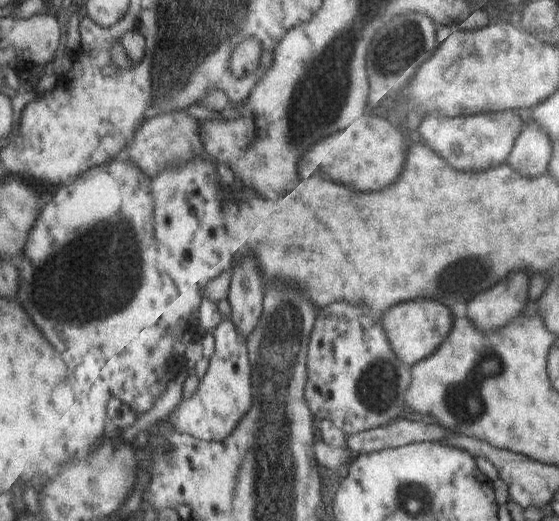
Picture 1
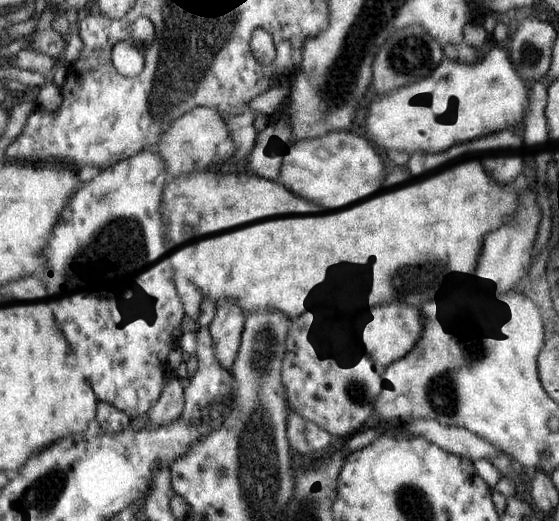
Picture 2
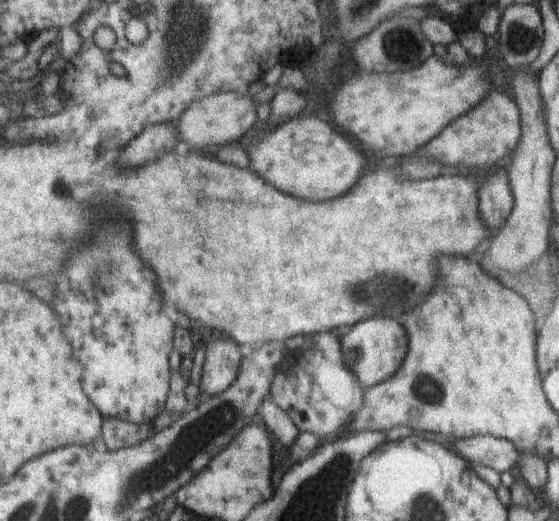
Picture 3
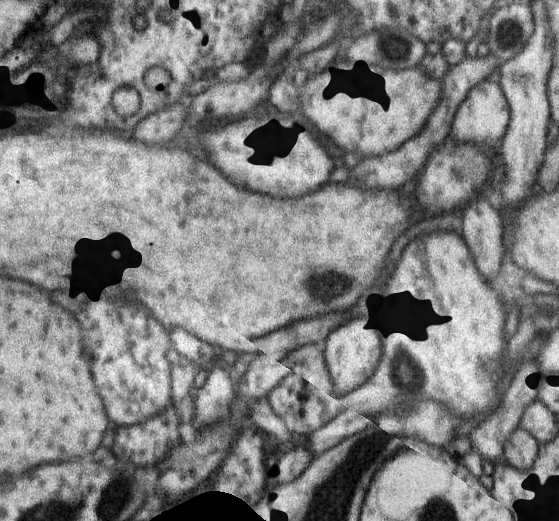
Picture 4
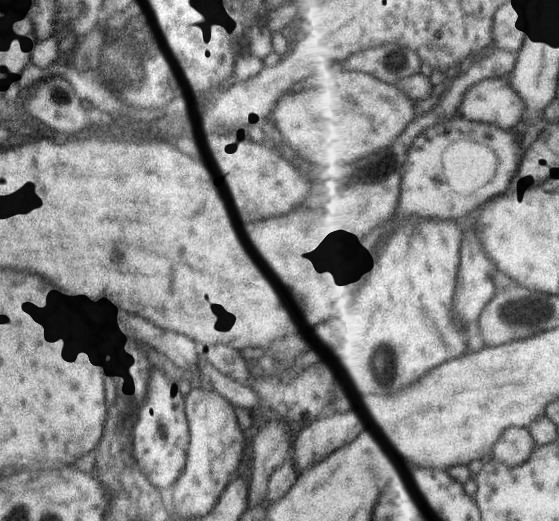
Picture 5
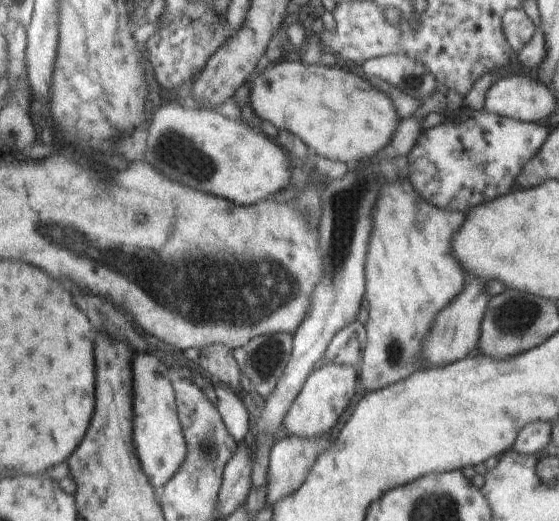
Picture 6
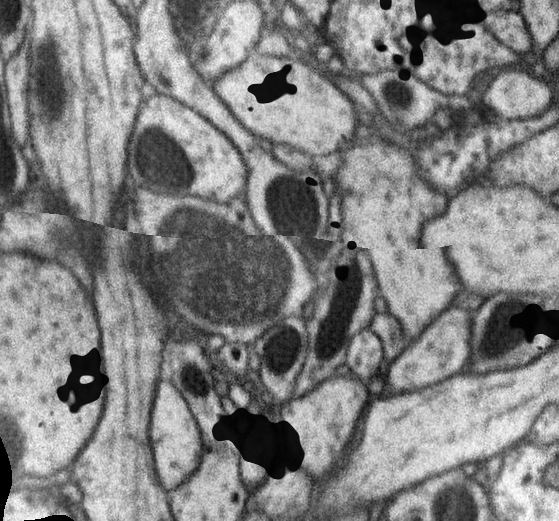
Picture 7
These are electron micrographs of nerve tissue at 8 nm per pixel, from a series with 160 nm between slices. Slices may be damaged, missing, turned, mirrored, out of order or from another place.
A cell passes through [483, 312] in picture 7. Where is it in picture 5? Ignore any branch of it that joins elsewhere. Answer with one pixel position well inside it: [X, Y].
[514, 314]

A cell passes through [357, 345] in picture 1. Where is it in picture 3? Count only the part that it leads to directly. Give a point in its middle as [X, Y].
[314, 387]

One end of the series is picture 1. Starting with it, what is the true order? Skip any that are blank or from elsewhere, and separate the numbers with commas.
1, 2, 3, 4, 5, 6, 7

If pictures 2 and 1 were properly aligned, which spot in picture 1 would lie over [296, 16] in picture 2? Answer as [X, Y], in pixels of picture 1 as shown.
[285, 15]

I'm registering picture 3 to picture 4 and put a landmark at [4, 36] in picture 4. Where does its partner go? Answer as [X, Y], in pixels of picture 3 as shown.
[12, 41]

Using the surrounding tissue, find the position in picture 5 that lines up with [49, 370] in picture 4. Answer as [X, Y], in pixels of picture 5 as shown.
[49, 368]

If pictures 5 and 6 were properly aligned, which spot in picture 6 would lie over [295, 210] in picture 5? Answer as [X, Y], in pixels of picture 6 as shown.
[308, 195]

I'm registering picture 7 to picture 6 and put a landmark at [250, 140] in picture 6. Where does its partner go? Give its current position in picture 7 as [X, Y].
[238, 140]

